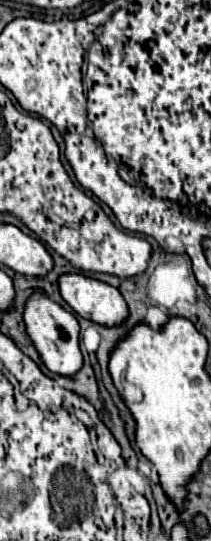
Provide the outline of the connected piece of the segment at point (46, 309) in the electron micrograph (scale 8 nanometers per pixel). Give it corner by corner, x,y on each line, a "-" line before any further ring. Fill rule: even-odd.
33,293
25,305
25,325
27,333
43,361
43,365
57,375
75,377
75,373
83,367
83,355
79,349
79,323
77,319
65,311
61,305
53,303
45,295

